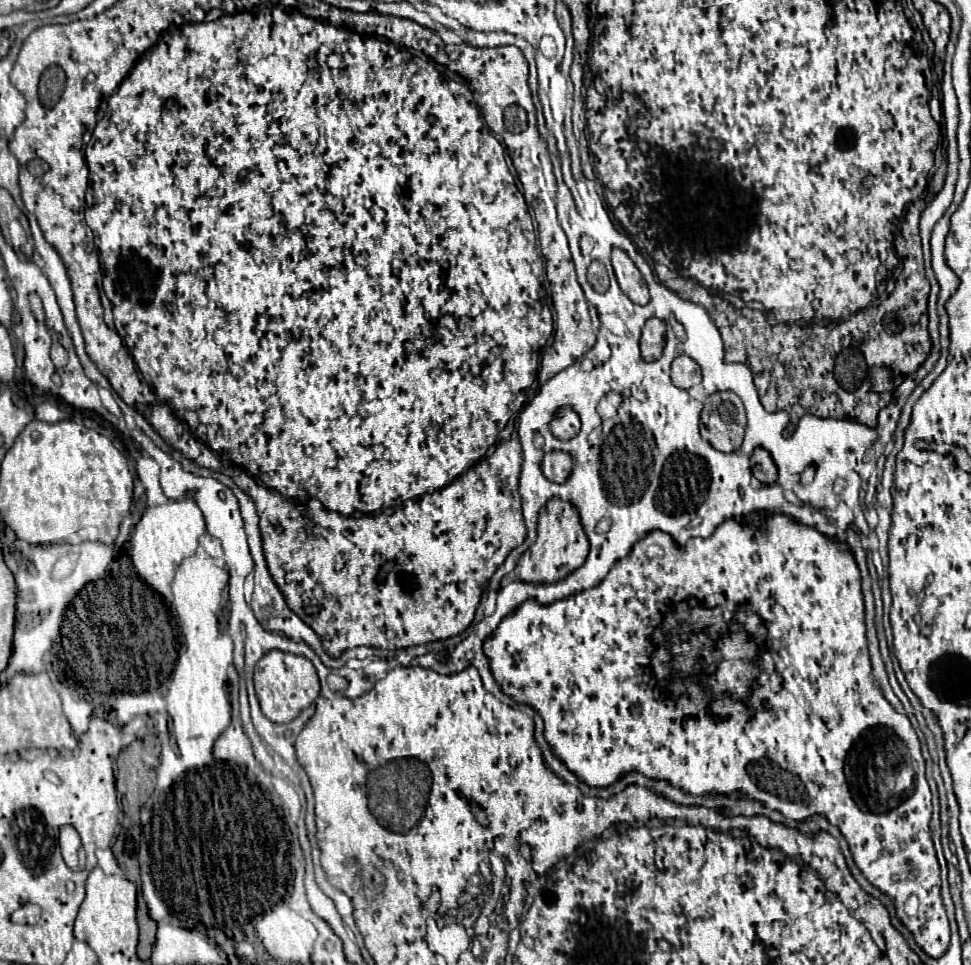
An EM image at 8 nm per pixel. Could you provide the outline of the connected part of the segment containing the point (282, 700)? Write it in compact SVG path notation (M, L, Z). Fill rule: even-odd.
M271 650L255 666L255 692L263 714L273 722L283 724L297 718L301 710L309 708L315 702L315 698L319 696L319 678L307 658Z

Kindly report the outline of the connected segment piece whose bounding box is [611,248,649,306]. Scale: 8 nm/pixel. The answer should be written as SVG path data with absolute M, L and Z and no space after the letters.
M615 248L613 256L611 256L611 262L613 262L613 270L615 270L615 276L617 276L617 282L619 282L621 290L623 290L623 294L631 302L645 306L649 302L647 282L643 282L643 276L639 274L639 270L631 262L631 258L623 250Z

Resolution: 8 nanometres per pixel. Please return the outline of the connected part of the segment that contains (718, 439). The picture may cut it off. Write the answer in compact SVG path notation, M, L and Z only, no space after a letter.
M717 392L707 396L701 412L701 436L719 452L735 452L743 442L745 408L737 394Z

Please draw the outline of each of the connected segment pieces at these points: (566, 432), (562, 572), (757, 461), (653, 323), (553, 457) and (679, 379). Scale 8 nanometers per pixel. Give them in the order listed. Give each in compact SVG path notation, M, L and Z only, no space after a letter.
M565 406L565 408L561 408L555 414L555 418L551 420L549 426L551 426L551 432L553 432L555 438L559 438L559 440L571 440L579 432L581 422L579 422L577 412L573 408Z
M553 498L539 512L537 540L531 548L525 550L525 554L517 562L515 576L521 582L557 582L559 578L571 574L571 570L577 570L585 562L587 554L589 554L589 540L583 532L575 506L559 498Z
M755 448L751 456L751 470L753 476L763 484L773 484L777 480L777 466L765 448Z
M659 318L647 320L639 346L641 346L641 358L645 362L657 360L663 352L663 346L665 346L665 322Z
M547 452L541 468L543 468L543 474L551 482L563 484L573 470L573 462L571 462L571 456L567 452Z
M679 356L671 364L671 380L677 388L689 390L695 384L701 384L701 368L689 356Z

